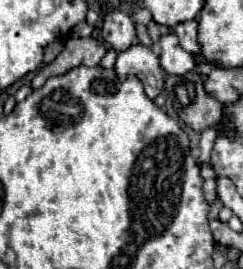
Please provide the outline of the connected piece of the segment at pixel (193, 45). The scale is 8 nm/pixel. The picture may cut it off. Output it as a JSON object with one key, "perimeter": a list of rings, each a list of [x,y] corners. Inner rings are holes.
{"perimeter":[[[189,20],[189,22],[183,22],[179,26],[175,26],[175,34],[179,36],[179,44],[191,52],[191,54],[201,54],[201,44],[197,40],[197,22],[195,20]]]}

